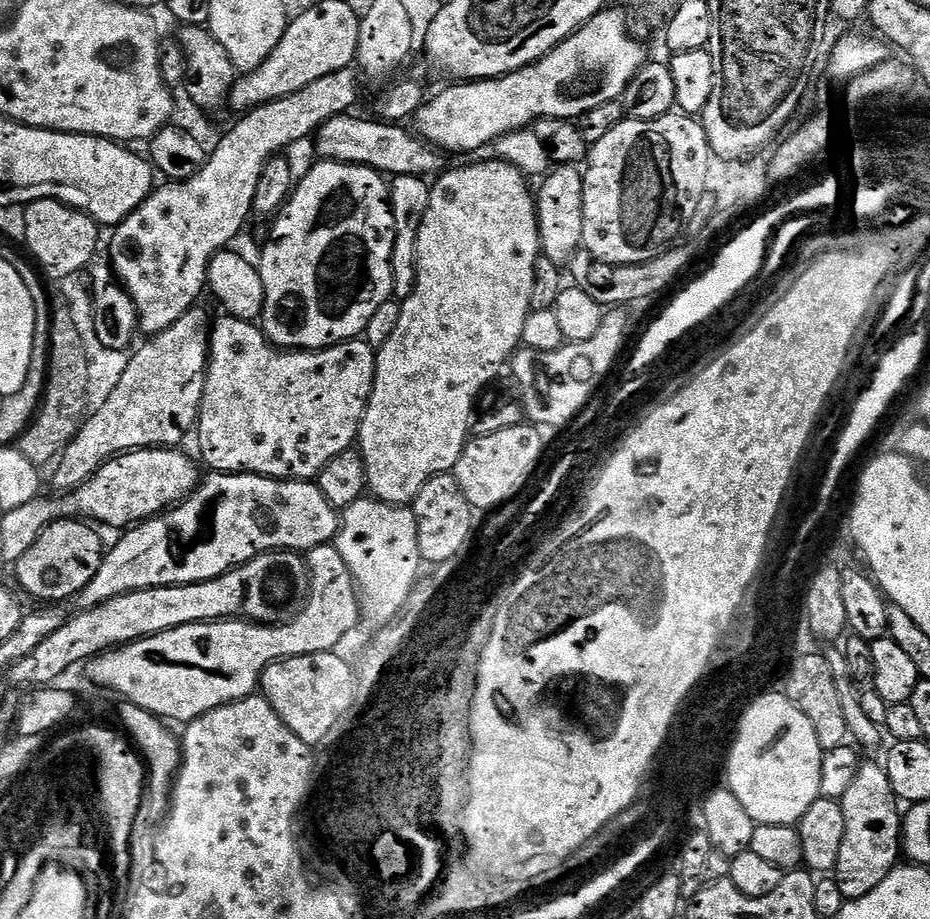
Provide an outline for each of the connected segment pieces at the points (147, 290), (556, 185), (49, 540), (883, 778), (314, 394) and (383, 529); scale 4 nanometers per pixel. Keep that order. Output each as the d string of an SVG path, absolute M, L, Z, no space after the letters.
M355 67L338 70L326 78L318 78L298 94L290 94L261 108L254 108L239 117L240 121L221 138L216 149L211 149L208 161L198 174L189 180L161 183L120 224L115 225L112 236L112 264L116 267L115 279L119 281L136 307L136 318L141 333L155 338L178 322L190 309L197 307L199 298L206 292L208 267L217 254L225 251L228 244L244 228L248 216L253 215L254 190L262 178L262 170L272 156L283 153L295 140L311 137L332 116L351 113L360 96L360 80Z
M561 164L553 167L552 171L543 177L541 184L544 185L538 188L538 215L543 255L554 264L571 265L584 242L584 173L577 165Z
M76 518L56 520L38 538L38 542L34 542L34 546L30 546L26 554L22 554L22 558L14 566L14 572L17 582L30 595L48 600L44 602L68 602L92 581L94 574L98 574L105 555L105 546L91 523L81 522Z
M861 763L860 773L854 778L842 798L844 815L848 817L848 833L844 836L844 845L834 869L834 879L838 890L842 890L845 901L857 900L874 886L882 886L886 878L901 863L902 860L902 804L896 798L894 786L890 786L887 767L883 763Z
M221 315L221 320L210 328L210 355L208 358L208 377L204 387L204 397L200 407L198 431L201 436L199 455L203 463L212 467L216 474L247 474L250 476L269 476L271 480L307 480L319 477L320 471L338 454L349 451L357 443L360 435L360 423L364 421L364 412L368 408L368 399L372 396L372 387L376 382L377 349L367 339L357 338L336 344L332 348L321 348L318 352L303 350L281 350L269 342L268 337L253 321L239 320L233 316Z
M365 496L343 511L334 543L358 587L365 619L376 623L376 626L389 625L403 611L407 599L421 577L420 568L424 566L421 547L418 546L416 515L409 507L387 504L383 500Z

